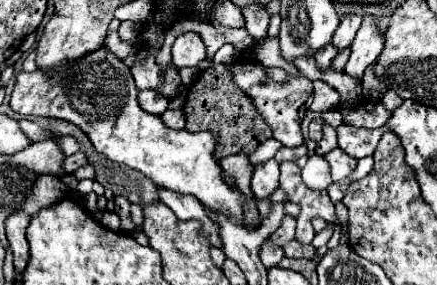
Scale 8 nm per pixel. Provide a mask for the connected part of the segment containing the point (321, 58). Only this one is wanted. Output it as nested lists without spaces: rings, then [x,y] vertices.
[[[328,44],[326,46],[326,50],[319,50],[314,54],[314,60],[316,60],[316,66],[324,72],[324,70],[328,70],[328,68],[332,68],[332,62],[334,62],[334,58],[336,58],[337,49],[333,44]]]

